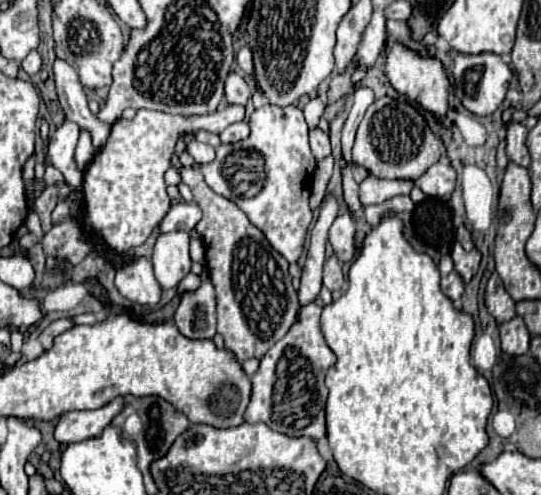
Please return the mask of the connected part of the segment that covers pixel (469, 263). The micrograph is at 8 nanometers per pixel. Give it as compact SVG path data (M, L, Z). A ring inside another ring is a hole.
M460 242L454 244L454 248L452 248L452 258L454 258L454 270L456 270L466 282L476 274L478 266L480 266L480 252L478 252L476 248L470 250L470 252L466 252L466 250L460 246Z

